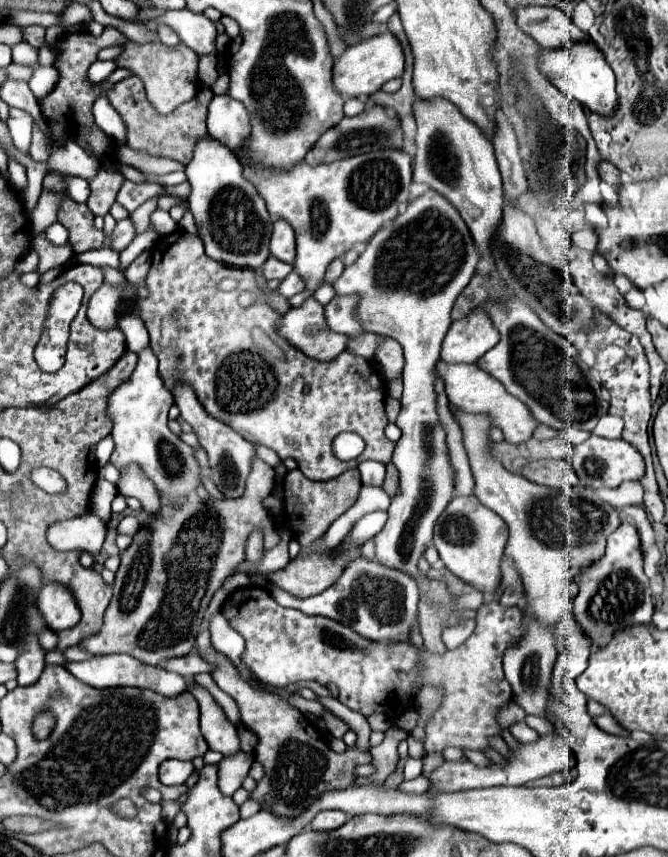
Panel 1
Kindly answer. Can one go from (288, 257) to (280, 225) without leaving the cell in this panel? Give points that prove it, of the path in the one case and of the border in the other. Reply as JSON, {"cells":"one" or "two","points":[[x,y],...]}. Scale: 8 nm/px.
{"cells":"one","points":[[282,255]]}

